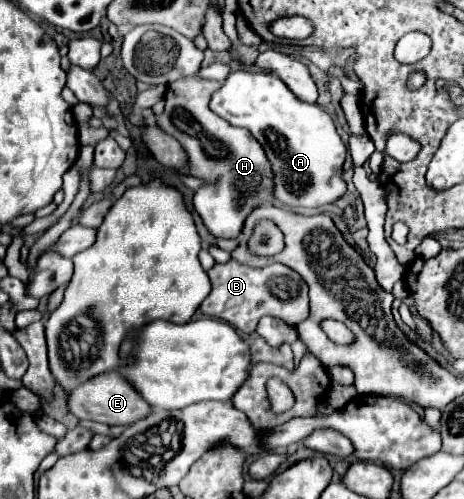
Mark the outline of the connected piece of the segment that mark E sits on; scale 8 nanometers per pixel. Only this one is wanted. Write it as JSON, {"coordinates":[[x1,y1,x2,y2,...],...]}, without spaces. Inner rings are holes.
{"coordinates":[[119,371,93,377,85,385,79,385,75,391,71,391,67,397,69,397,69,407,73,415,77,415,79,419,99,421,107,425,133,425,135,421,145,419,153,411,151,405,139,395,139,391]]}

